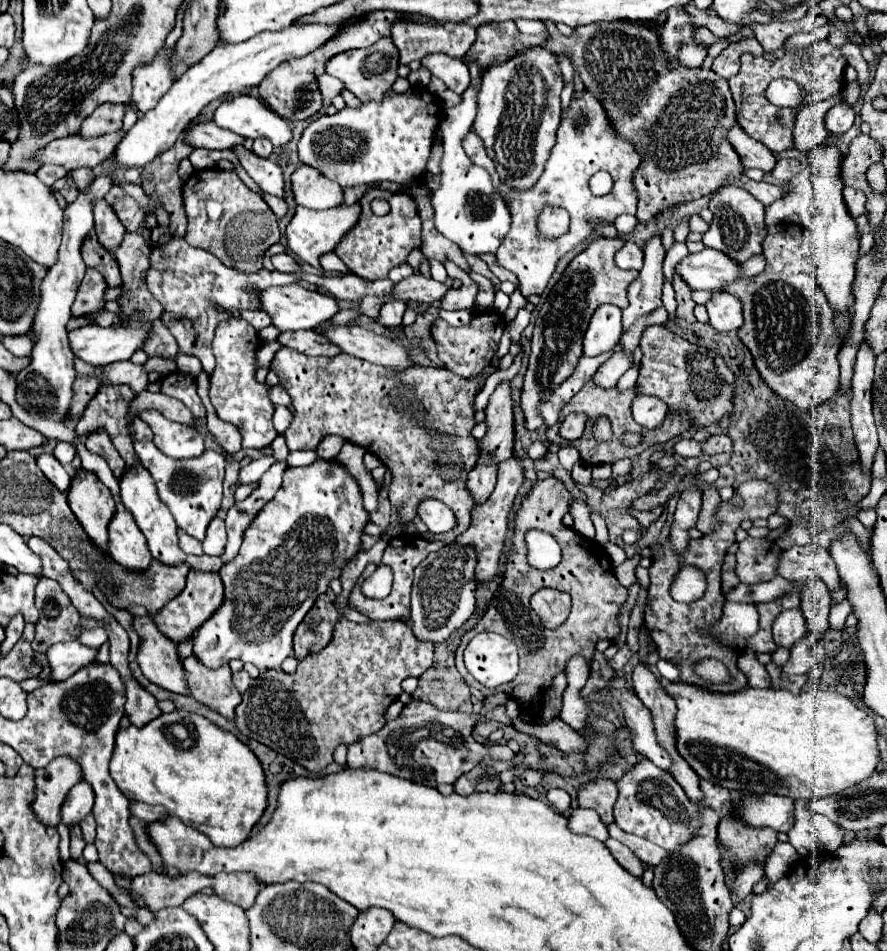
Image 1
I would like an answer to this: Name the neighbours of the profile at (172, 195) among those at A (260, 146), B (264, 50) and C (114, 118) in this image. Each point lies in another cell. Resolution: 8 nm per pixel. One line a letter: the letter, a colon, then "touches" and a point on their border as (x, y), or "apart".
A: apart
B: touches (164, 150)
C: apart

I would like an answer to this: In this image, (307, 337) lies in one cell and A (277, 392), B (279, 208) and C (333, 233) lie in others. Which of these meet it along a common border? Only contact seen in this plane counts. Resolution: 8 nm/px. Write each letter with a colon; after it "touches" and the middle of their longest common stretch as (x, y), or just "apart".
A: apart
B: apart
C: apart

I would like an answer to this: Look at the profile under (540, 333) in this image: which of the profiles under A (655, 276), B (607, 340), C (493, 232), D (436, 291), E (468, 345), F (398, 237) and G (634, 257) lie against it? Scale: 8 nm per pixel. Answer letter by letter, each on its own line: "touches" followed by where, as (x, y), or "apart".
A: touches (627, 289)
B: touches (591, 317)
C: apart
D: apart
E: apart
F: apart
G: touches (620, 266)

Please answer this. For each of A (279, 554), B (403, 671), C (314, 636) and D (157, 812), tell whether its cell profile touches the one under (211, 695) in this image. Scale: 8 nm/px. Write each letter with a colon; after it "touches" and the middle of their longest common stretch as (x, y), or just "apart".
A: touches (205, 665)
B: touches (237, 706)
C: apart
D: apart

